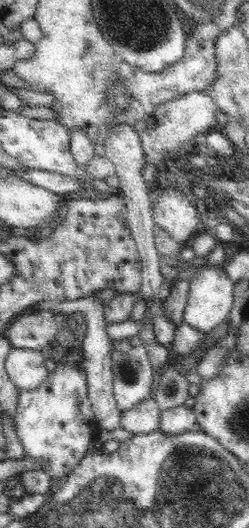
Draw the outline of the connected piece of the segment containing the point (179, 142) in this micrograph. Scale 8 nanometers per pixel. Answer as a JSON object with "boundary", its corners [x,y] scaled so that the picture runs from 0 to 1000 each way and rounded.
{"boundary":[[[767,172],[727,186],[631,201],[618,216],[586,227],[582,246],[566,250],[562,269],[578,290],[578,314],[566,324],[594,314],[627,322],[663,294],[719,286],[739,275],[779,267],[799,254],[851,246],[871,208],[871,199],[823,172]]]}

